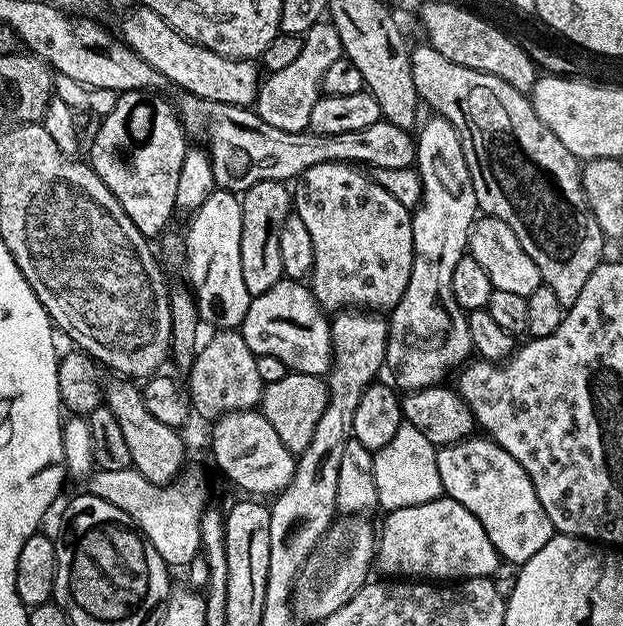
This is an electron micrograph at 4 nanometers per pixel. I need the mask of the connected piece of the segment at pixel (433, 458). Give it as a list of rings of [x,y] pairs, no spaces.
[[[402,422],[399,433],[383,445],[373,456],[377,503],[385,506],[386,512],[407,509],[411,505],[423,505],[432,499],[442,498],[441,478],[437,464],[438,448],[433,446],[415,425]]]

